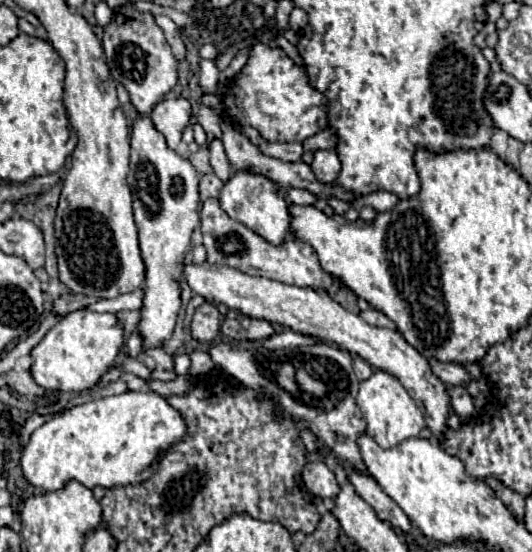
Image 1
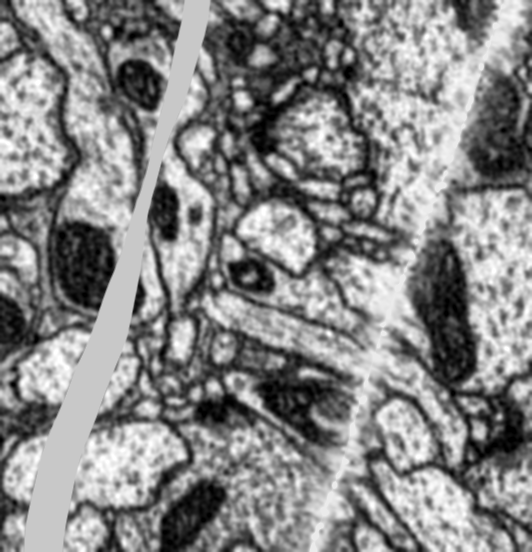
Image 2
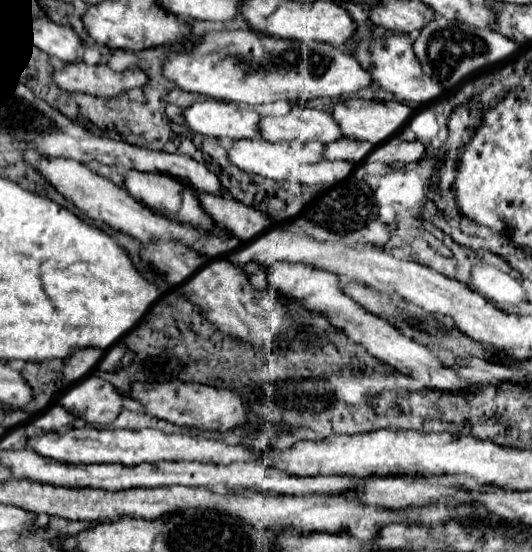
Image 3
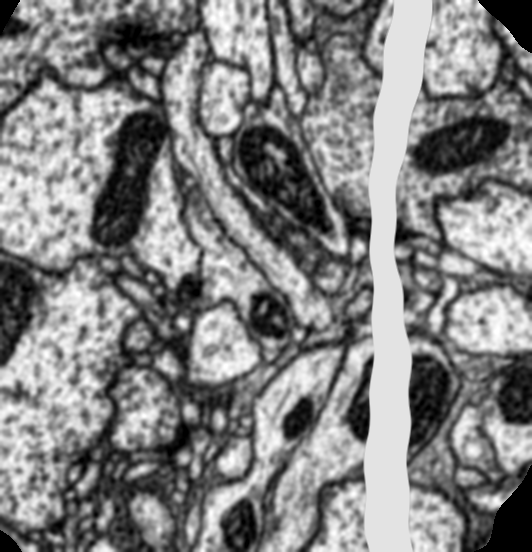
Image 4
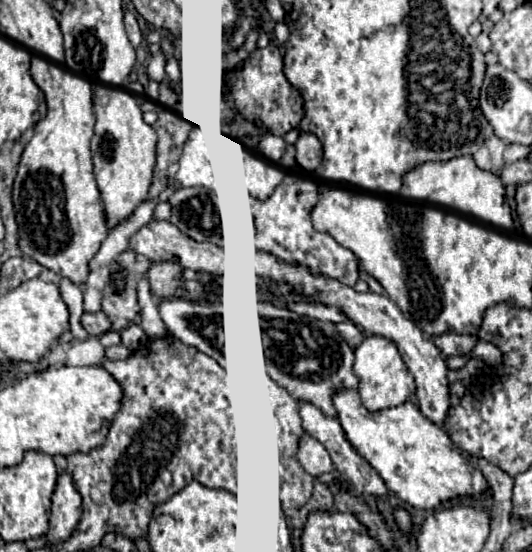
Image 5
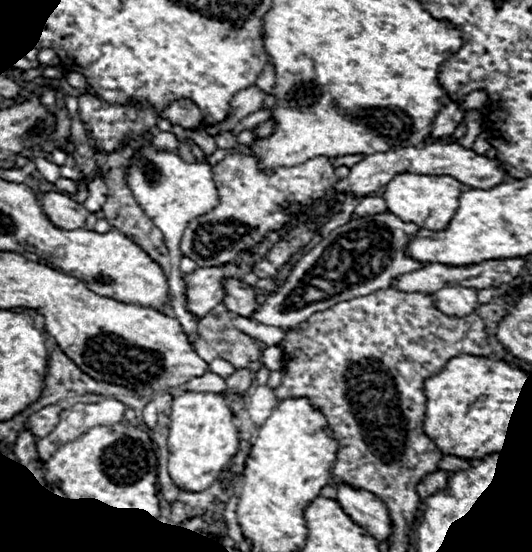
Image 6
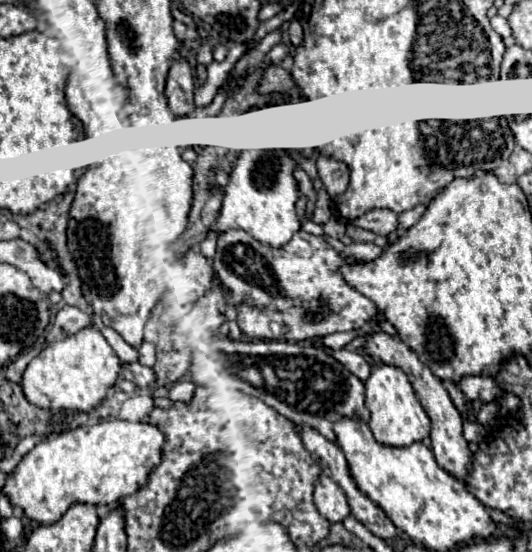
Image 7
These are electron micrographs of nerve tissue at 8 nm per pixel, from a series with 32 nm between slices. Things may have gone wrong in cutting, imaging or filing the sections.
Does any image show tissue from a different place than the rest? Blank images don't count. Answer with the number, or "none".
3

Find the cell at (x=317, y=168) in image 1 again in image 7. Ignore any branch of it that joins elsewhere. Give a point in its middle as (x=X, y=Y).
(x=336, y=177)

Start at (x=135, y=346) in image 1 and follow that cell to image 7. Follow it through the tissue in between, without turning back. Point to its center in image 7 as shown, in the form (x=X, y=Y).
(x=147, y=353)

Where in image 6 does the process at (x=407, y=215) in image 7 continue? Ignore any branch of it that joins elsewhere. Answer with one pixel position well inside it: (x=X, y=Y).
(x=265, y=82)

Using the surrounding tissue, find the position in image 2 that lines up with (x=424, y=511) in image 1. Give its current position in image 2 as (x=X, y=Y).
(x=435, y=539)

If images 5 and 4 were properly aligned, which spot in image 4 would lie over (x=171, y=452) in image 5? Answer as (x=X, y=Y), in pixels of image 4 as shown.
(x=433, y=134)

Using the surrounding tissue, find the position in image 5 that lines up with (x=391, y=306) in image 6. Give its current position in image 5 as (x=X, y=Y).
(x=277, y=406)

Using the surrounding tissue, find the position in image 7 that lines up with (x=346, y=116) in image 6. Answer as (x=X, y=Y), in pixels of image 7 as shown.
(x=418, y=298)

